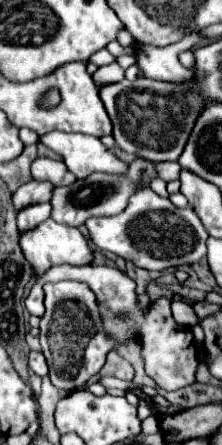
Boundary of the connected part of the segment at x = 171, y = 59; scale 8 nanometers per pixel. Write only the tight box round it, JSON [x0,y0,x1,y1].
[137,34,205,84]

